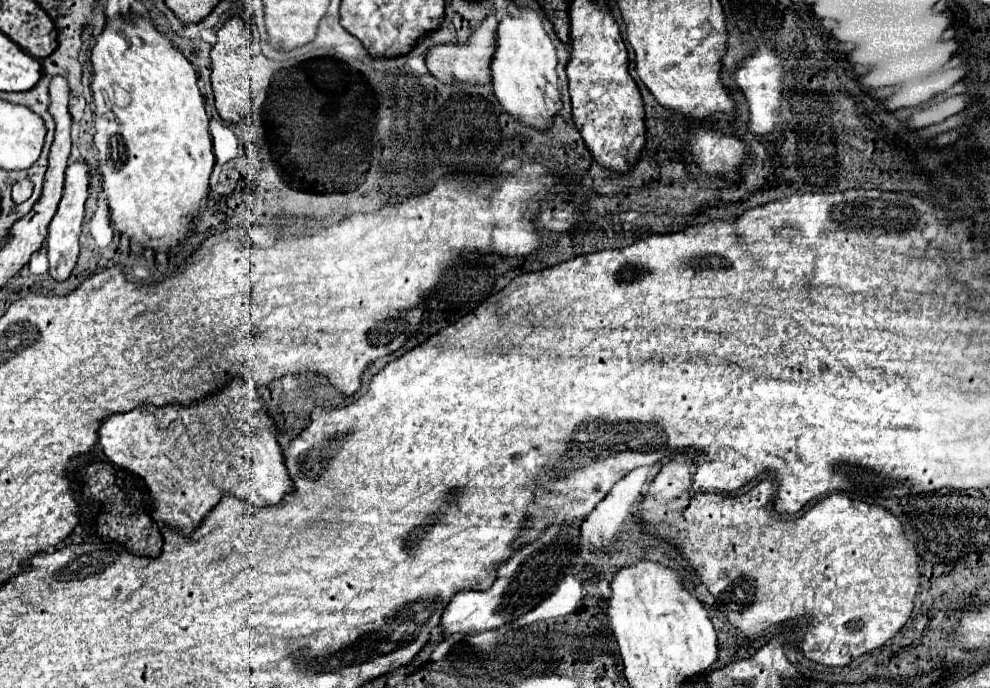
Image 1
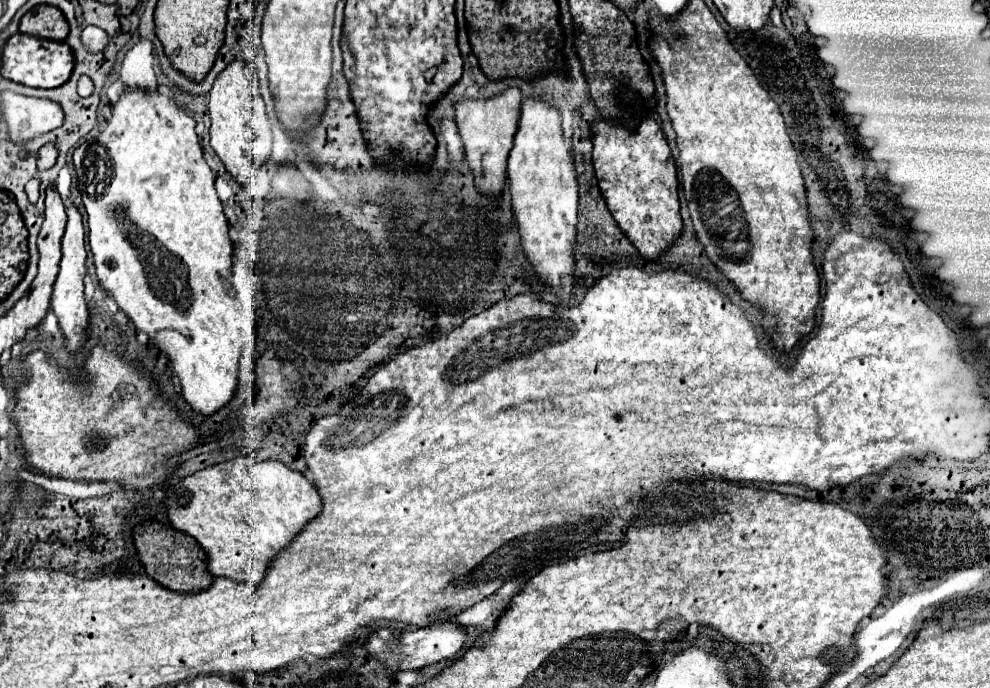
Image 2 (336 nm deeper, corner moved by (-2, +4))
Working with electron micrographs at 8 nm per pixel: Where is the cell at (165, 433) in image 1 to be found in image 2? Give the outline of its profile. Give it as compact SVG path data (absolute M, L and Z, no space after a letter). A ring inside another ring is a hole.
M234 458L210 466L168 486L164 504L170 524L190 534L208 554L208 570L234 582L258 588L272 558L286 550L304 526L322 512L318 490L278 460L252 462Z

